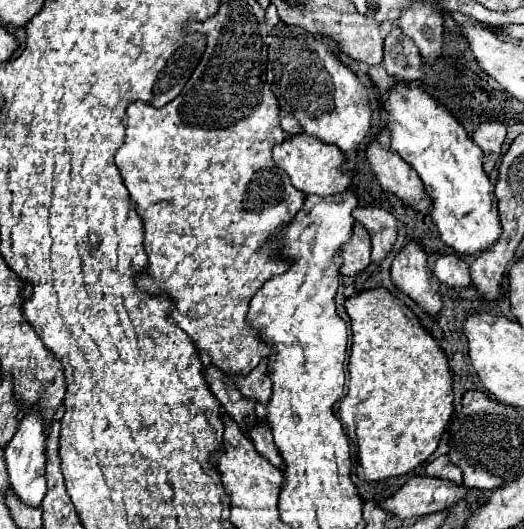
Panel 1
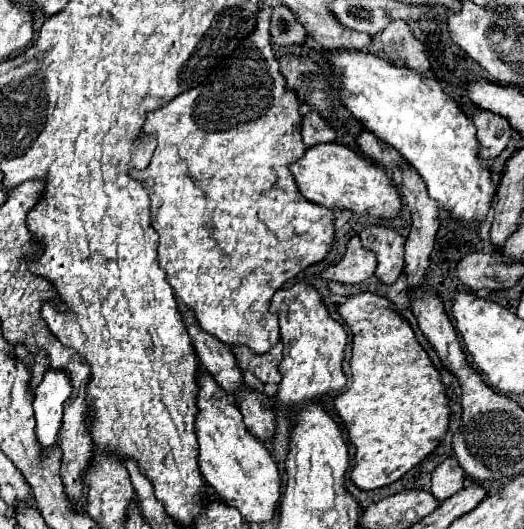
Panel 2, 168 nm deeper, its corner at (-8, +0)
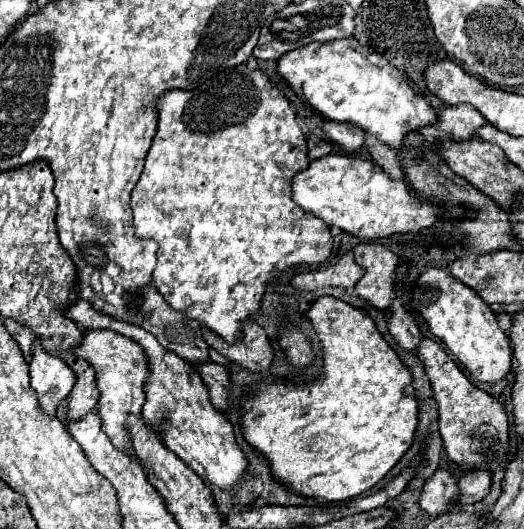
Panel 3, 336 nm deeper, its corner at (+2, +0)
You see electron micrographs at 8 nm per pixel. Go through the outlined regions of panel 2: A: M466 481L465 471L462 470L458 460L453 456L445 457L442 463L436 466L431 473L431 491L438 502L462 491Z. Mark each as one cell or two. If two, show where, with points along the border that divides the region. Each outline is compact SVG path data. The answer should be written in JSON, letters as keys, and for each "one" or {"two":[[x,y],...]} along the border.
{"A":"one"}

